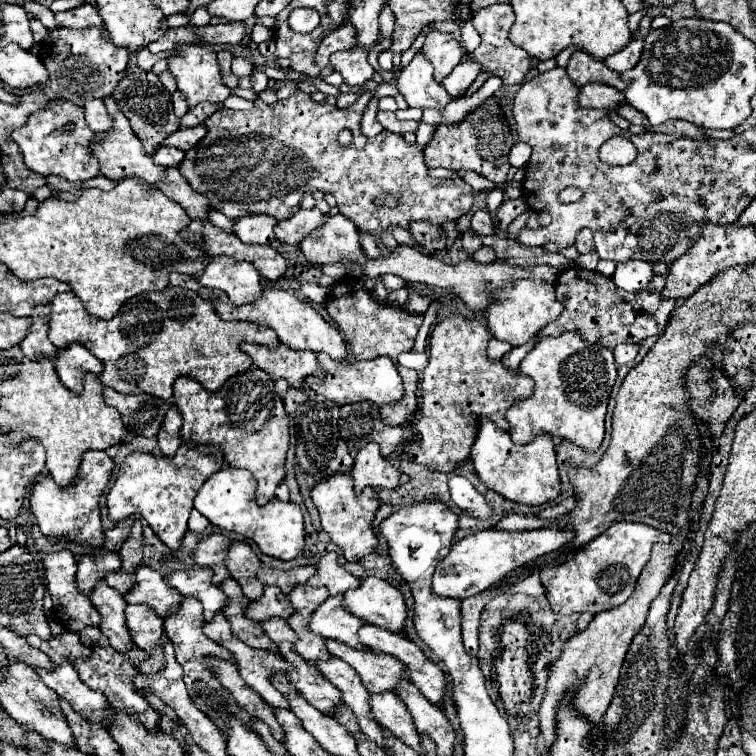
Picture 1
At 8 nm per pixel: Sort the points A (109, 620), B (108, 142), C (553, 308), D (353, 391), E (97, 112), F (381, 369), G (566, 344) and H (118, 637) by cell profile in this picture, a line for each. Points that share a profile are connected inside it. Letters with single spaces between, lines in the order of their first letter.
A H
B
C
D F
E
G

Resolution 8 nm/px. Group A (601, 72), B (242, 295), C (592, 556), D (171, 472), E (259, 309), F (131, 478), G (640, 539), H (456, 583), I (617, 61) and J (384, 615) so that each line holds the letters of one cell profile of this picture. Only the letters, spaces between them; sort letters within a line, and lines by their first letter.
A
B
C G
D F
E
H
I
J

